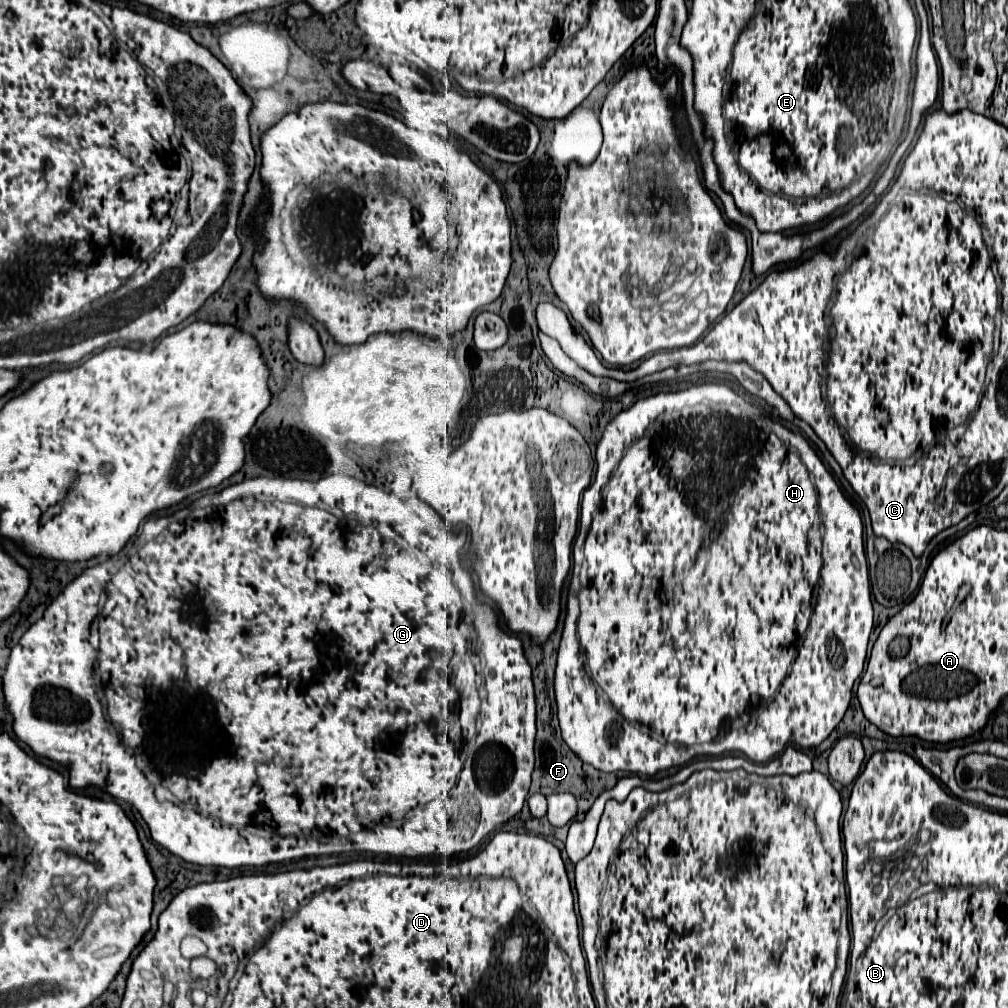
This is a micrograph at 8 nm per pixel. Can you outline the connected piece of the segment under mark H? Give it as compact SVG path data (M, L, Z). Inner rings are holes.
M706 383L702 386L692 386L682 392L658 394L646 400L638 400L630 410L620 412L606 426L602 440L598 442L596 474L590 488L586 488L582 496L580 526L572 548L574 566L568 586L566 622L558 650L554 688L564 742L570 746L572 752L576 752L576 756L580 756L584 762L592 764L602 772L624 770L632 774L652 776L658 770L682 766L698 754L724 752L742 752L754 762L768 762L772 756L780 754L790 744L800 748L812 748L824 742L830 736L830 732L838 726L850 704L852 686L862 674L866 648L872 632L869 569L862 544L860 514L844 498L830 472L824 468L816 452L802 436L792 434L780 424L774 424L770 418L764 418L758 410L750 410L750 406L752 404L746 404L744 398L738 396L725 383ZM778 552L780 556L784 556L784 560L774 558ZM578 604L582 612L580 616ZM587 664L590 666L590 674L586 672Z

